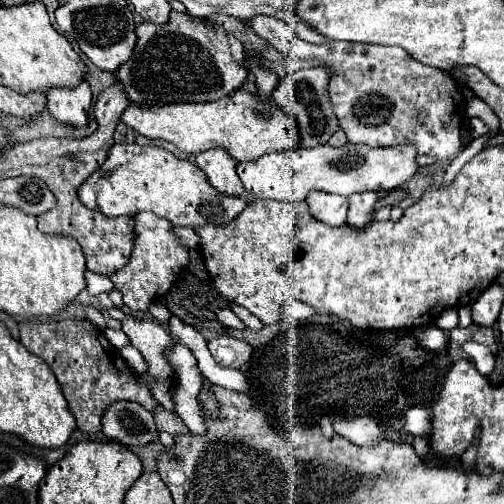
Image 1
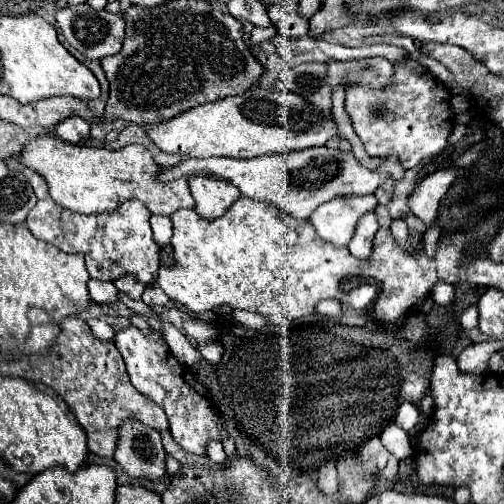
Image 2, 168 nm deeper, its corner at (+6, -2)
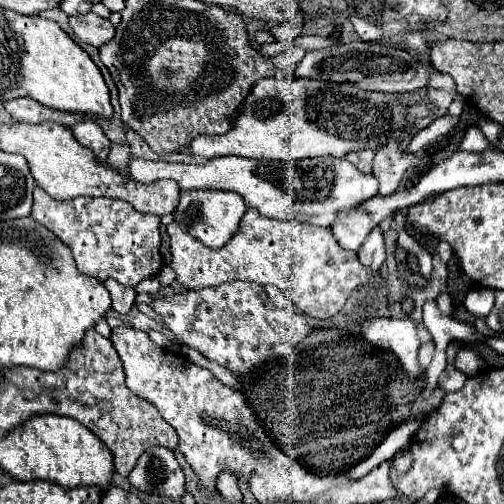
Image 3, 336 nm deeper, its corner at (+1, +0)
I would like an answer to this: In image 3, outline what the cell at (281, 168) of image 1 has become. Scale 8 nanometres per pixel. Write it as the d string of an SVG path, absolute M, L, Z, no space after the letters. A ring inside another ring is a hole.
M140 157L128 159L128 173L134 181L152 183L160 179L174 179L180 191L192 189L220 189L238 193L244 203L264 217L272 219L296 219L316 227L330 227L338 213L352 211L366 199L378 193L378 179L374 175L360 173L350 161L320 157L302 161L266 161L246 157L214 157L206 163L166 163L144 161Z

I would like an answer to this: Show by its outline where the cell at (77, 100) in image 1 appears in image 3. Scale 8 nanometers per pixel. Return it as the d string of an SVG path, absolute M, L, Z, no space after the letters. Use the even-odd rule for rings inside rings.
M82 121L78 125L72 127L74 137L88 147L90 151L94 151L94 157L98 163L104 163L108 153L110 153L110 139L104 135L104 131L100 129L100 125L96 121Z

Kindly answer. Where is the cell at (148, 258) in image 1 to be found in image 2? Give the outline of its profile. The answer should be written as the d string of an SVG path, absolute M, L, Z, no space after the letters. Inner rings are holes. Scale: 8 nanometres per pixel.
M123 275L123 277L119 277L119 279L115 279L113 281L115 283L115 287L119 289L119 291L123 291L123 293L127 293L131 299L135 299L135 301L139 301L141 299L141 293L145 291L145 283L141 283L139 279L135 279L135 275Z

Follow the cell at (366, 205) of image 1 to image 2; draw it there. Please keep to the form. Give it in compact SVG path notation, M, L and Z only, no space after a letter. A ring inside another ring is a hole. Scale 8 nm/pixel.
M369 211L365 213L359 221L357 221L357 227L355 227L355 233L353 233L353 239L349 241L349 251L359 257L359 259L365 259L369 253L371 253L371 243L373 243L373 237L375 237L375 231L379 229L377 225L377 219L375 215Z

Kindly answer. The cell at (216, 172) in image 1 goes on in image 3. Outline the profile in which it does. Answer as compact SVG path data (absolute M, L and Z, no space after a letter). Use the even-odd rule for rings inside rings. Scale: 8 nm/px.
M200 189L200 191L186 191L180 195L180 203L178 209L174 211L174 217L176 223L182 229L186 229L186 233L190 233L194 239L198 239L202 245L210 249L220 249L234 237L244 213L246 205L242 203L242 197L238 197L238 193L226 193L226 191L214 193Z

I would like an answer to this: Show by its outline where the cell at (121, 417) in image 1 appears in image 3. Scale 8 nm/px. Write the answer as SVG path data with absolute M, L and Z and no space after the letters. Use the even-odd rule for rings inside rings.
M164 447L146 449L128 475L128 481L142 493L170 497L174 501L180 501L186 493L184 473L174 453Z

